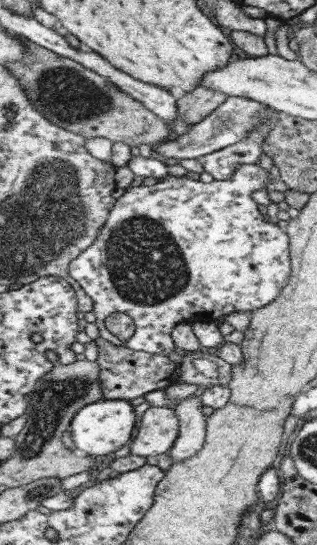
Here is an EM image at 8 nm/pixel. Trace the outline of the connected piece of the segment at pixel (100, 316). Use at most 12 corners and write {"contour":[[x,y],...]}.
{"contour":[[269,173],[134,186],[70,275],[136,351],[270,304],[289,241]]}

